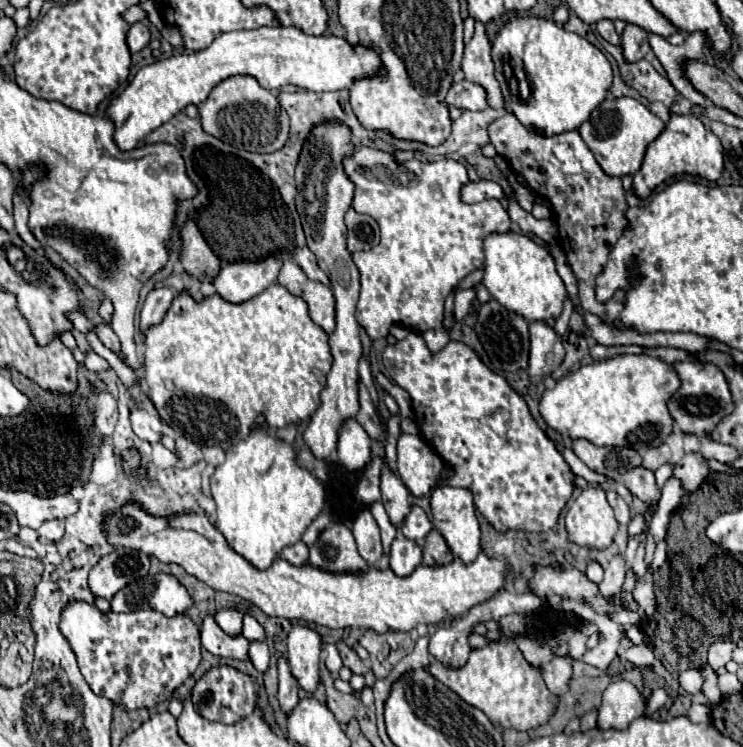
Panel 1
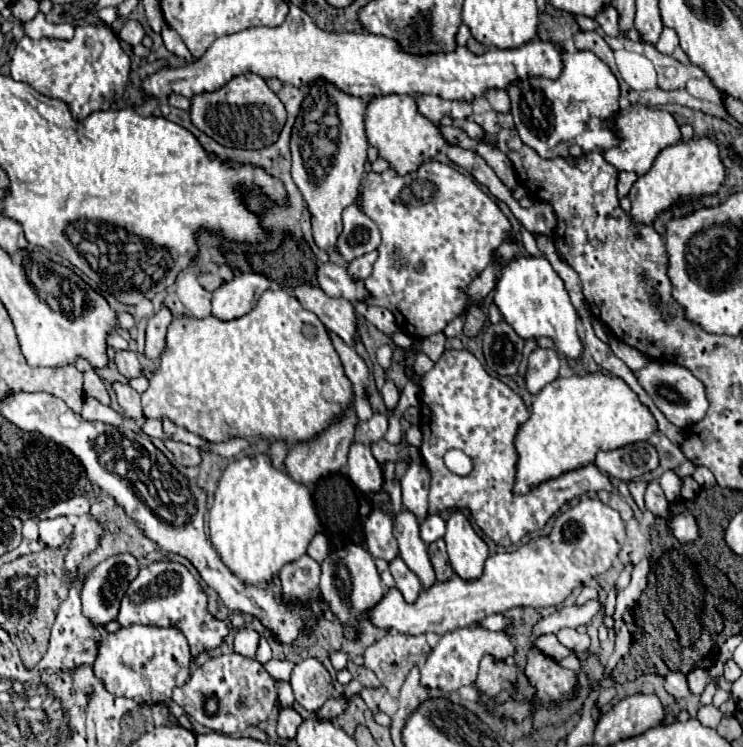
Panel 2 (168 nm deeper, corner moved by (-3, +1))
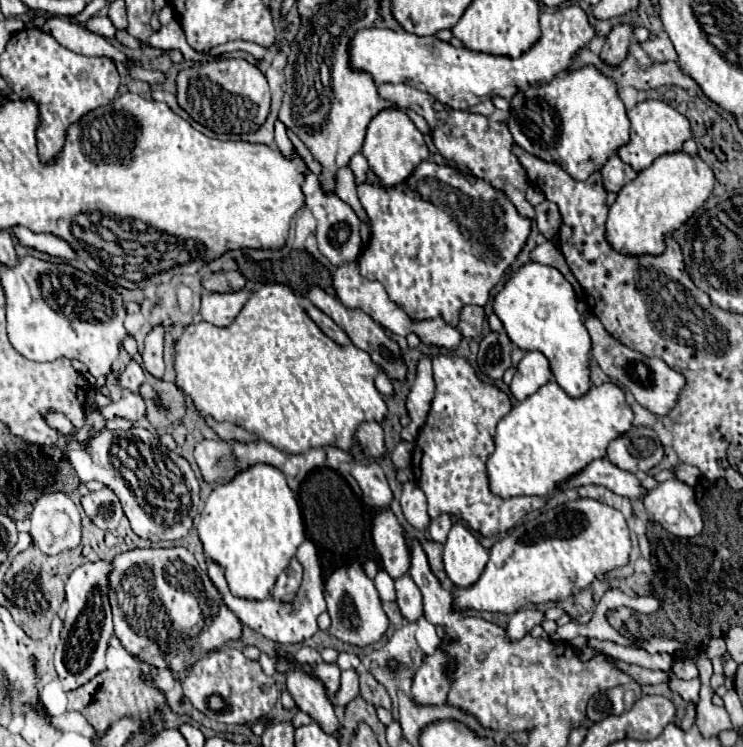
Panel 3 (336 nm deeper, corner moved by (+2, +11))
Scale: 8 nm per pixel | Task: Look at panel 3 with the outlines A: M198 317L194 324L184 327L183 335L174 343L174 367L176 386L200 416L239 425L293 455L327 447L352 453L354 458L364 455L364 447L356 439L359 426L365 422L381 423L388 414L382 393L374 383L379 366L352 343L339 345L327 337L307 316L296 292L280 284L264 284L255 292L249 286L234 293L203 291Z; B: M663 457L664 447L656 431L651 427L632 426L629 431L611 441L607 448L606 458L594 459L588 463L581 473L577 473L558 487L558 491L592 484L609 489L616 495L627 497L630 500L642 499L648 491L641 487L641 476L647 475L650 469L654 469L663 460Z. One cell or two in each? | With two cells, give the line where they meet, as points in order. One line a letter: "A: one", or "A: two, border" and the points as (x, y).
A: two, border (251, 291), (234, 319), (225, 327), (219, 327), (201, 318), (199, 319)
B: two, border (606, 458), (624, 470), (641, 475)

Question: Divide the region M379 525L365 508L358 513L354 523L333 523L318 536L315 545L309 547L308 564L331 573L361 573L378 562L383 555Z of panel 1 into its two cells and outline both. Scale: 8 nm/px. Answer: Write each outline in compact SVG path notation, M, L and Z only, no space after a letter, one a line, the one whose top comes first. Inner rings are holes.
M368 508L358 513L354 523L350 524L350 526L360 556L369 565L377 563L384 552L379 525L377 525L377 521Z
M333 523L318 536L315 545L309 547L308 564L331 573L361 573L371 567L359 554L351 526L344 523Z

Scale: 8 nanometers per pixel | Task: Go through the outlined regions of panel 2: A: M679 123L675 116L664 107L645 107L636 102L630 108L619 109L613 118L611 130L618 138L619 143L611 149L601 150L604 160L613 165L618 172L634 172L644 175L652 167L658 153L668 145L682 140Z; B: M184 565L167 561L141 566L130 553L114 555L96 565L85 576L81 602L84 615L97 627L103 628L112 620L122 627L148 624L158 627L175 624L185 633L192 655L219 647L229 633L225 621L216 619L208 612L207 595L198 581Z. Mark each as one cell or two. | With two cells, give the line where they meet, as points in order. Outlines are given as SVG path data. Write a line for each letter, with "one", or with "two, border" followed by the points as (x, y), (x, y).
A: one
B: two, border (141, 566), (124, 590), (116, 616), (117, 619)

